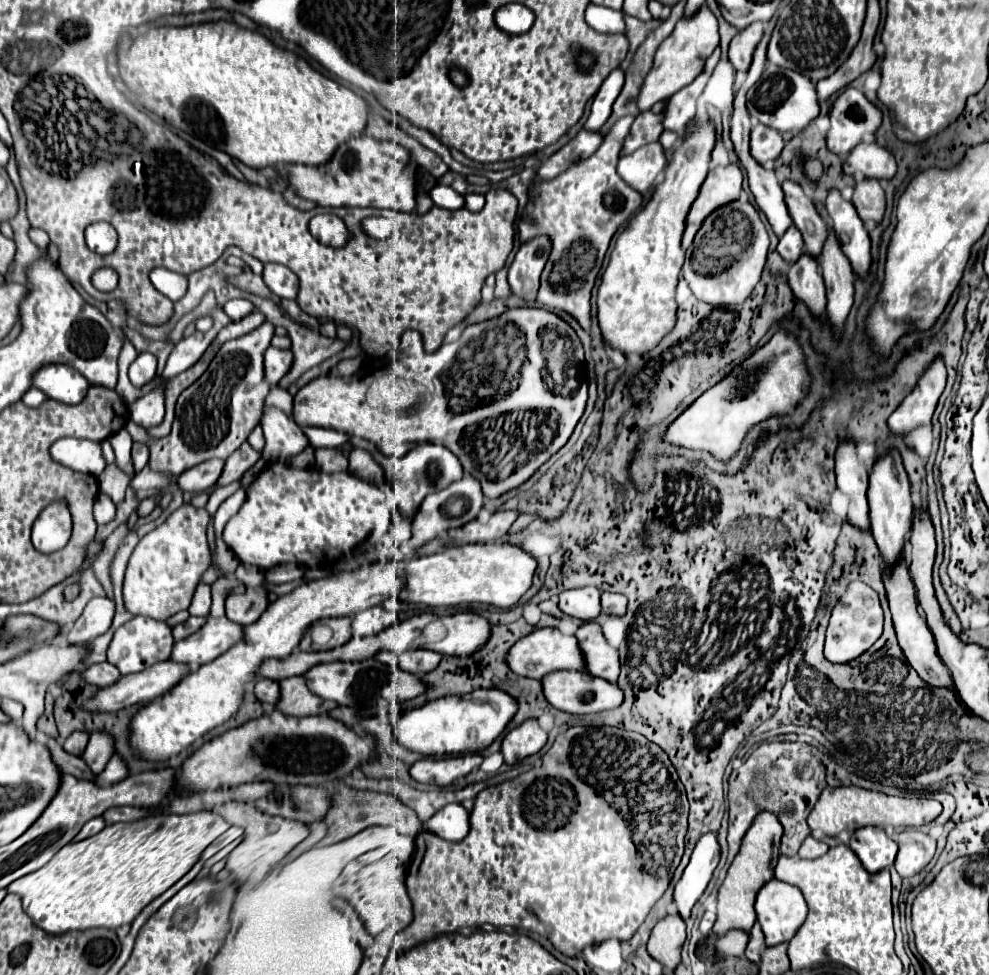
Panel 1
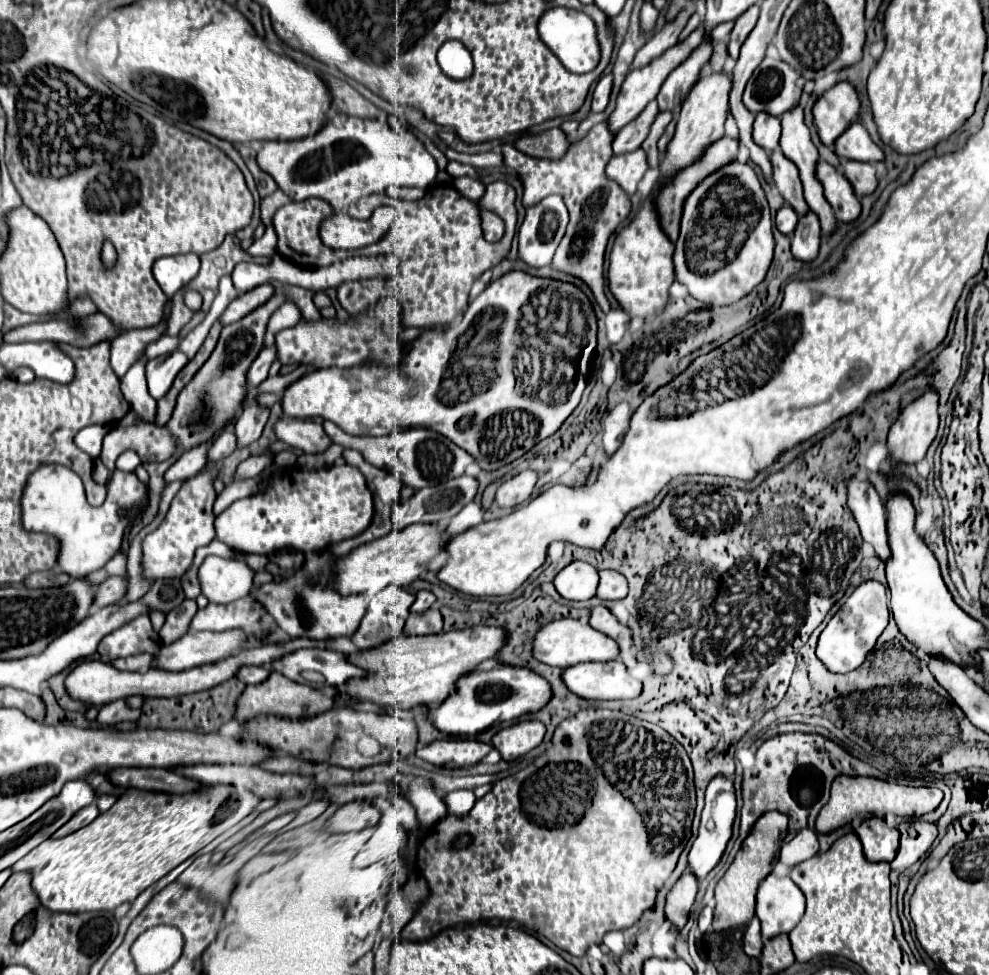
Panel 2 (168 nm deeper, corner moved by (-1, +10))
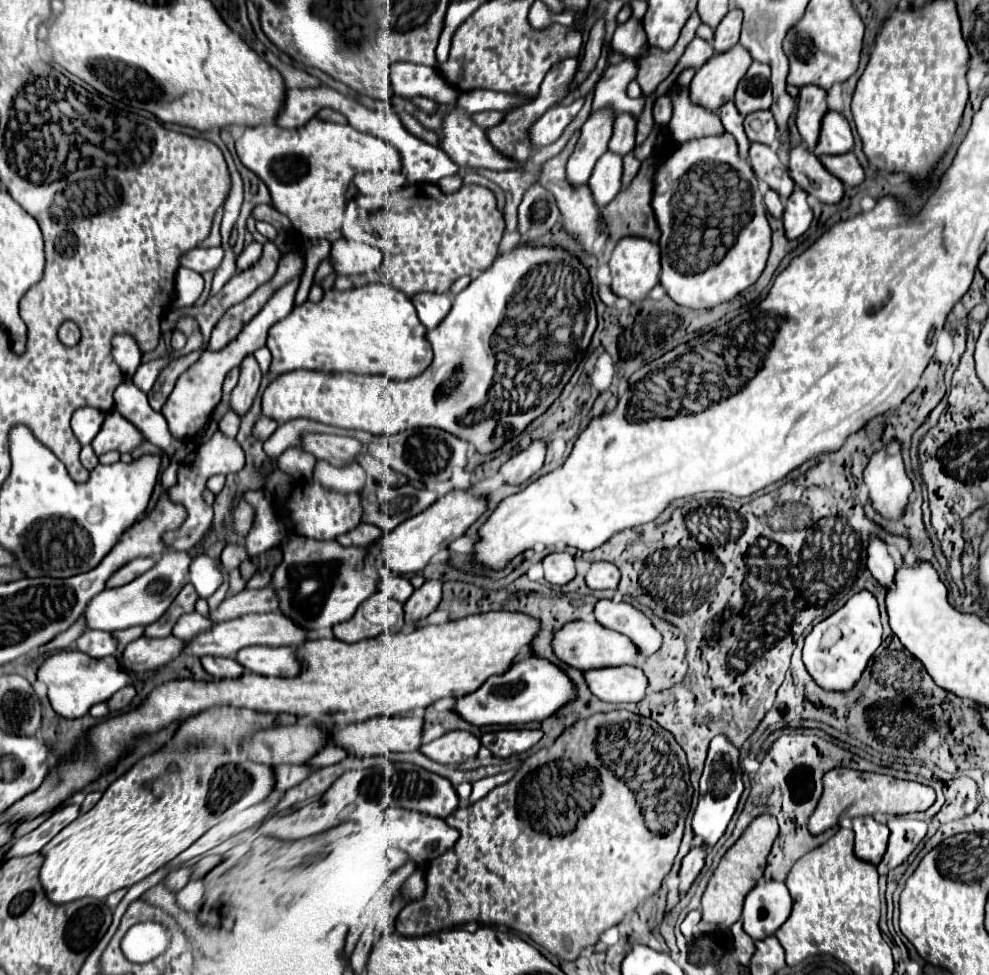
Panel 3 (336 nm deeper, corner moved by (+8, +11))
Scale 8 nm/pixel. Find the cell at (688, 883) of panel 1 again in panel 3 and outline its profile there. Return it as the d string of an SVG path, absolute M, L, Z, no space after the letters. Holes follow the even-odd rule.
M717 735L713 737L711 745L709 745L709 753L707 753L707 761L705 761L705 769L701 775L701 793L699 793L699 805L693 817L693 831L695 837L699 841L703 841L703 845L713 847L715 841L719 841L719 837L725 833L737 803L741 799L743 793L743 771L739 765L739 747L735 747L727 735Z

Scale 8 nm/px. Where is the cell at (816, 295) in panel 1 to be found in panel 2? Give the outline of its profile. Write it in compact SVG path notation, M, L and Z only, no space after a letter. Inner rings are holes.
M806 214L800 218L792 234L792 254L802 262L816 260L820 250L820 224L816 214Z

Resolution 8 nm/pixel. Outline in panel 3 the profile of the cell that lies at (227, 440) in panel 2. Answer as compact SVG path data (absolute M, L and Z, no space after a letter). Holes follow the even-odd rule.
M229 409L229 411L225 413L225 417L221 419L221 423L219 423L219 429L221 429L225 435L235 437L237 431L239 431L239 419L241 419L241 417L239 417L233 409Z

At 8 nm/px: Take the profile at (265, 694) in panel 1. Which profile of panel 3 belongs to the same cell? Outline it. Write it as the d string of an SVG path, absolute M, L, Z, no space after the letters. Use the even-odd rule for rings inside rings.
M201 657L201 665L203 669L217 677L217 679L225 679L225 677L241 677L245 673L243 667L239 667L239 663L235 659L225 659L225 657Z

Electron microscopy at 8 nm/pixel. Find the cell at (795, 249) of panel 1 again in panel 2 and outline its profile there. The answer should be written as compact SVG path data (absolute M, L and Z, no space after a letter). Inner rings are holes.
M790 206L778 210L778 214L776 214L776 228L782 234L792 236L792 232L796 230L796 224L798 224L798 216L796 216L796 212Z

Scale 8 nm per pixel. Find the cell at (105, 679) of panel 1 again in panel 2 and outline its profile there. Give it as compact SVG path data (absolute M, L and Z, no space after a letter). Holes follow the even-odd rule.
M146 654L146 656L130 656L130 658L118 658L118 660L110 660L110 664L118 670L128 670L128 672L142 672L148 670L148 662L152 662L154 656Z

